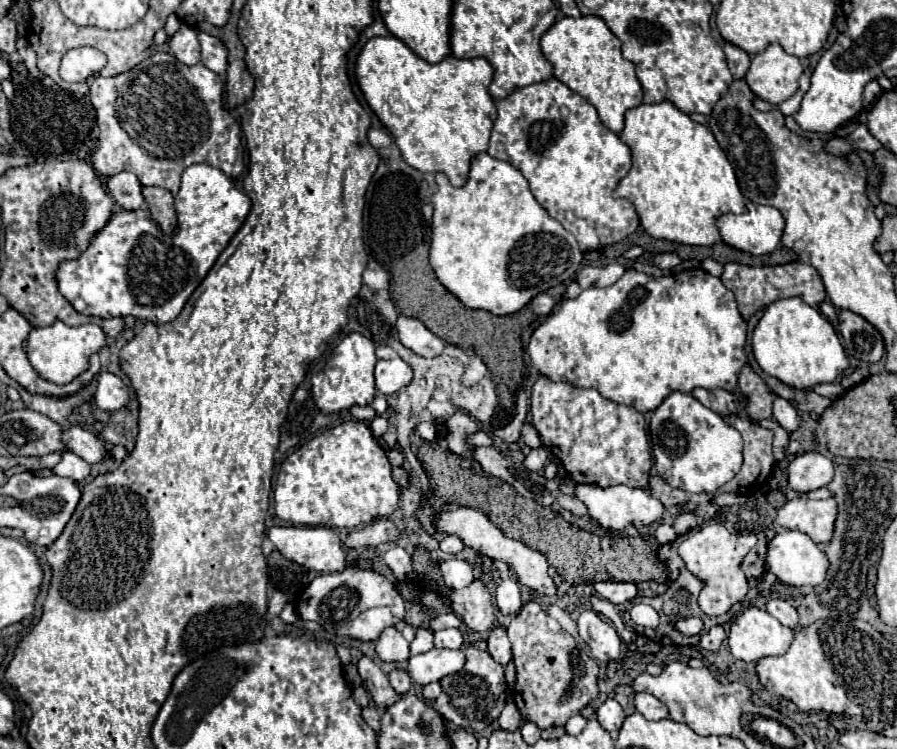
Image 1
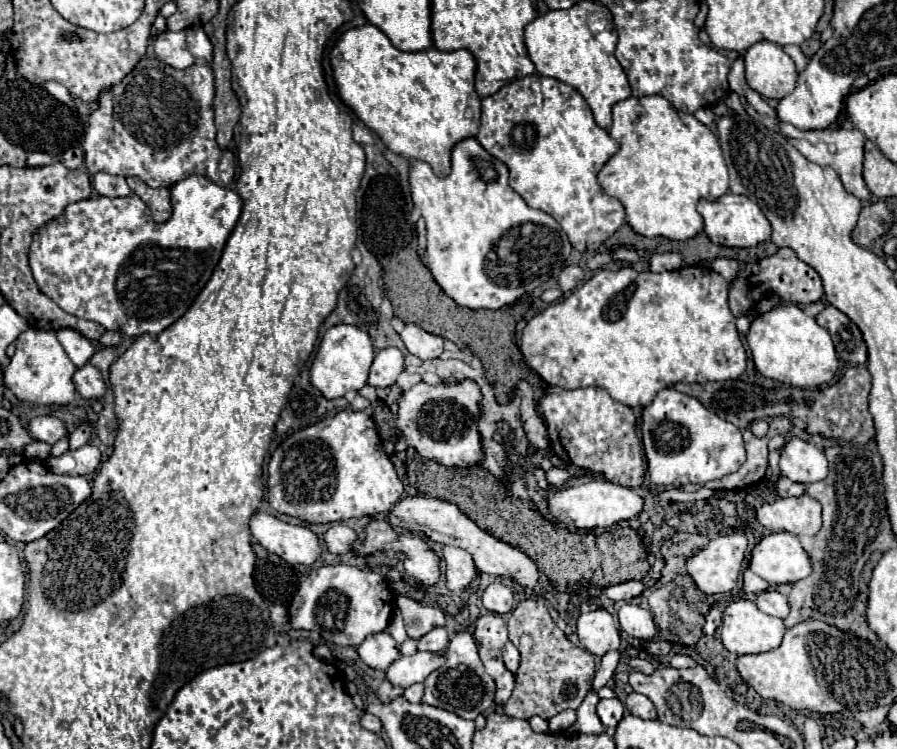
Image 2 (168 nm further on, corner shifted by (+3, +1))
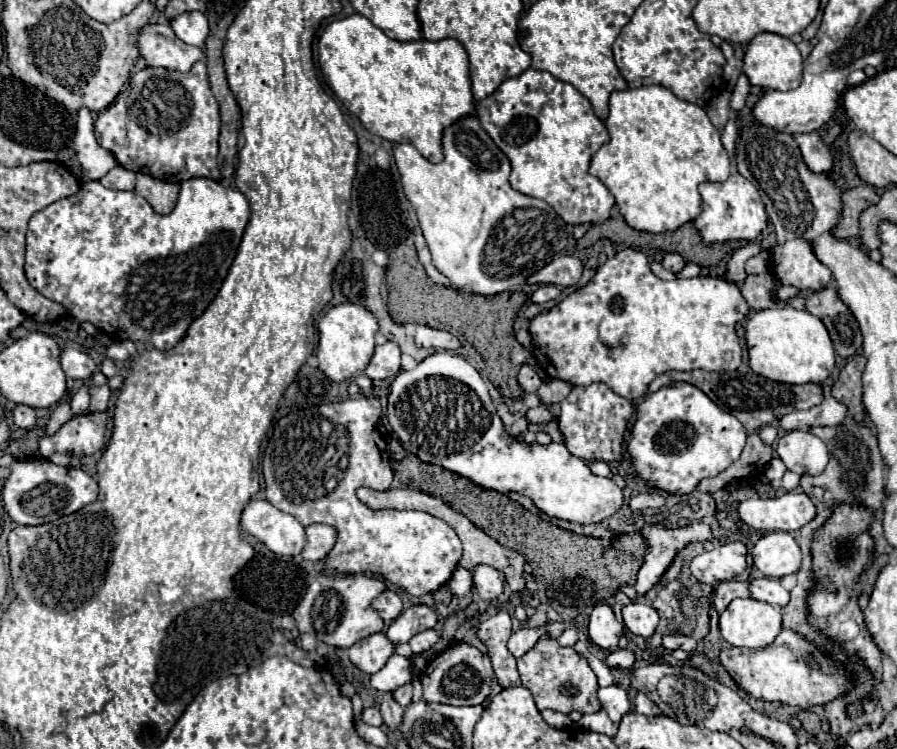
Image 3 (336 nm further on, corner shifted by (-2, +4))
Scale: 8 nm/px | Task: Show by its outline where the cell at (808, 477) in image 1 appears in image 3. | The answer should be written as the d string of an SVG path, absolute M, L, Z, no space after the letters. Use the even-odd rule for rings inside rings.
M789 431L777 443L777 453L789 471L799 475L819 475L827 461L827 445L809 431Z

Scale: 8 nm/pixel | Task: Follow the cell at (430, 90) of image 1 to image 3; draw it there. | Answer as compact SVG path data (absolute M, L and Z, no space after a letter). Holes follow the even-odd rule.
M355 13L343 19L331 21L319 35L319 67L321 73L339 101L359 117L363 127L391 143L411 143L423 157L433 163L443 159L441 129L451 125L463 115L475 115L471 79L469 79L469 57L463 45L455 39L441 41L395 41L389 39L379 27L367 17Z

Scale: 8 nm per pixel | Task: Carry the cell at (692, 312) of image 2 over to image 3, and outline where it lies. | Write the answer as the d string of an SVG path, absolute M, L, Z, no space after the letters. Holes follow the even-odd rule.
M623 249L619 251L615 257L607 259L603 265L597 267L595 275L591 277L591 281L573 291L571 295L567 295L561 303L557 303L553 309L539 313L537 317L531 319L531 327L529 333L533 337L533 345L535 345L535 357L539 359L539 363L543 365L543 369L547 371L549 377L553 379L563 379L571 385L591 385L591 383L605 383L613 393L633 401L645 395L647 385L661 373L665 371L691 371L691 369L703 369L703 371L735 371L741 365L741 347L737 341L737 333L735 333L735 325L737 321L745 319L749 315L749 303L745 301L745 297L741 295L739 287L727 283L721 277L695 277L695 279L671 279L671 281L663 281L657 275L653 275L653 271L649 269L647 257L641 251L635 249Z

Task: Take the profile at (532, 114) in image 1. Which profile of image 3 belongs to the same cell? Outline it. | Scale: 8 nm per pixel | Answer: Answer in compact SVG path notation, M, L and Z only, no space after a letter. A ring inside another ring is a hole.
M527 69L521 75L503 81L491 97L483 99L477 105L477 117L483 129L511 161L509 183L513 189L523 195L547 201L555 209L555 213L569 225L603 223L609 219L615 199L609 189L587 171L593 153L609 141L609 135L605 125L595 117L589 99L585 99L573 85L557 81L551 73Z

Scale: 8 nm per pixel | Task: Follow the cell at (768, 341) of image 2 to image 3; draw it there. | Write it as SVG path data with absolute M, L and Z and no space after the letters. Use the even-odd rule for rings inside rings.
M793 307L755 311L745 327L749 367L779 383L823 383L835 367L835 349L825 325L811 313Z

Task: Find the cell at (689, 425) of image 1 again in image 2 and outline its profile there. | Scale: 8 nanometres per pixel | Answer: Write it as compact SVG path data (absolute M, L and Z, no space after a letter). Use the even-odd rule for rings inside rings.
M674 388L660 390L652 404L644 408L642 442L648 460L648 476L656 486L678 488L682 484L706 484L736 472L746 460L742 432L704 408L694 396Z

